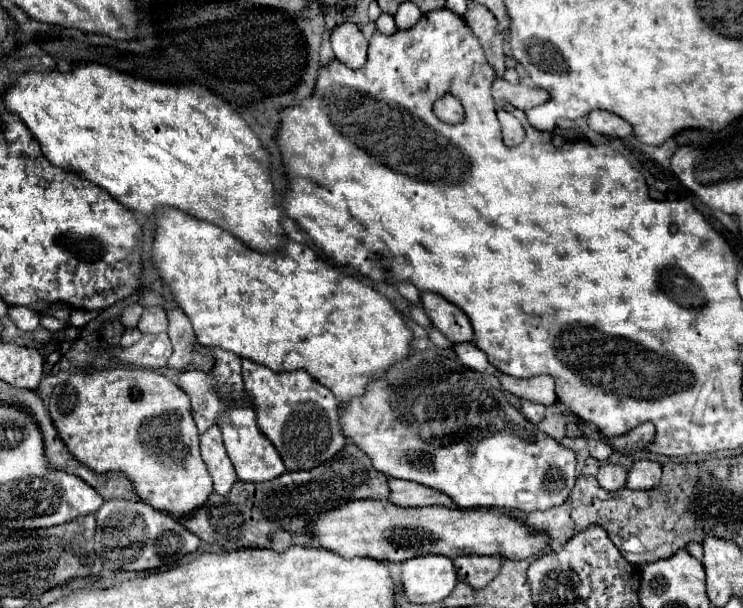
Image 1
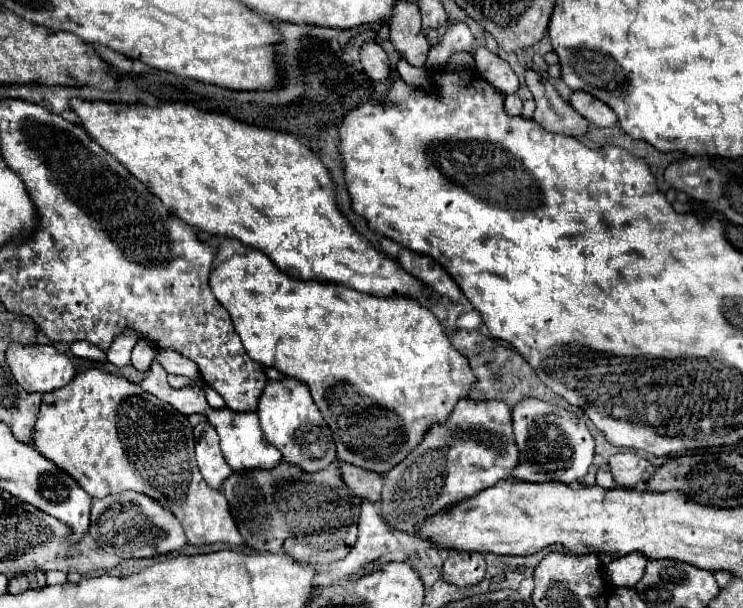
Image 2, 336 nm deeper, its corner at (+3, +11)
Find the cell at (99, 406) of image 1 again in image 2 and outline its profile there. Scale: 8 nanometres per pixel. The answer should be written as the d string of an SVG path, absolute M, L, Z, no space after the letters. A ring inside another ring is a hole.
M87 369L83 373L77 373L69 385L43 395L41 411L33 425L31 445L43 457L53 461L61 471L71 475L93 499L131 489L159 501L179 519L189 545L245 545L225 497L217 489L211 489L199 473L199 467L195 463L195 441L191 423L183 413L157 399L155 395L149 395L137 383L105 373L101 369Z

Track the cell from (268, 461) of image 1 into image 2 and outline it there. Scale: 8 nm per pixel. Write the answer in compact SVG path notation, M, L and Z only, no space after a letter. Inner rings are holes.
M227 407L225 409L209 409L207 421L215 427L219 439L221 439L221 451L225 461L233 471L245 471L245 469L271 469L281 461L281 455L269 441L265 441L265 435L259 425L257 413L233 413Z

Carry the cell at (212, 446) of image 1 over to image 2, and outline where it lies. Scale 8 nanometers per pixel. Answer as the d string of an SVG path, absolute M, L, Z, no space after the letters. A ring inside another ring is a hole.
M201 421L193 429L193 437L195 437L195 455L197 455L199 471L209 487L219 489L219 485L233 471L229 469L227 461L221 457L221 449L219 449L219 441L213 425L209 425L207 421Z

